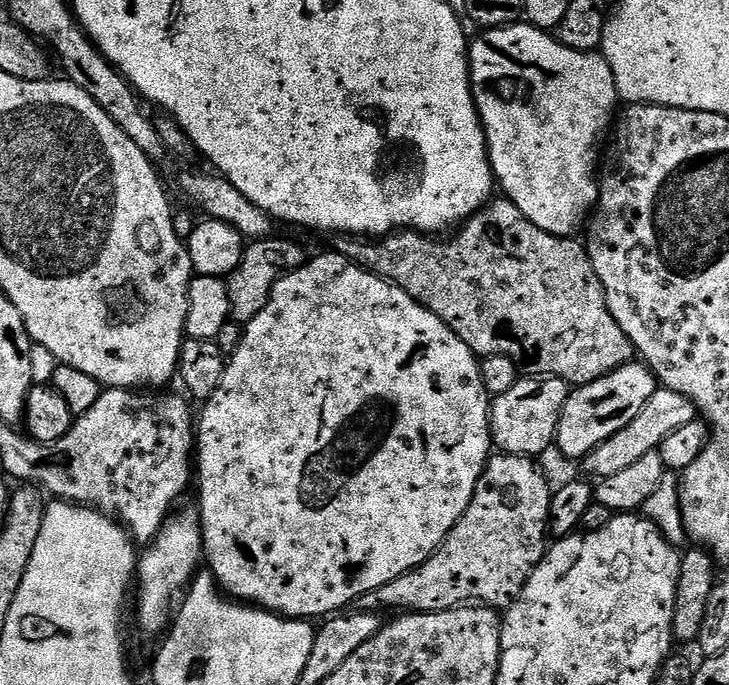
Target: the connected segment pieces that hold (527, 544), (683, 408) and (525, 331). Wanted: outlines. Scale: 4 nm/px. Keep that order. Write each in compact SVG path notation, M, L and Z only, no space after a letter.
M493 455L484 467L466 514L462 514L439 550L422 566L394 578L394 582L378 589L374 594L377 606L393 608L396 614L441 612L465 606L487 606L497 610L511 608L524 593L526 582L544 560L550 544L548 515L554 488L548 485L543 470L536 464L539 463L530 456Z
M657 387L650 402L642 406L642 414L638 414L638 418L634 418L630 426L618 430L614 438L606 438L606 442L602 442L590 455L584 457L582 467L589 472L587 473L589 477L596 476L597 481L610 478L614 474L621 473L622 470L629 469L634 462L638 462L638 458L646 458L646 454L657 451L661 442L670 438L674 430L686 426L686 422L697 419L697 416L696 407L692 405L690 398L682 394L674 394L674 390L666 387Z
M507 198L493 199L487 206L481 208L471 220L467 221L460 231L452 234L457 234L457 236L449 235L447 238L437 238L432 234L411 230L394 232L383 239L340 234L335 237L334 250L340 256L345 256L347 260L354 262L359 268L366 269L367 272L378 278L388 280L406 294L410 294L410 298L414 298L426 310L430 310L438 318L442 318L442 322L446 322L446 326L450 326L450 330L454 330L454 334L458 334L458 338L462 338L462 342L466 342L466 346L470 346L470 350L475 352L477 357L510 358L514 363L519 364L529 377L557 376L558 379L566 381L570 386L579 386L594 382L603 376L609 376L614 370L618 370L633 359L634 349L630 338L626 338L626 334L622 334L622 326L618 326L618 322L614 322L614 314L610 314L610 310L606 306L606 294L602 282L598 278L598 274L594 274L594 266L588 257L587 247L581 241L579 244L579 239L555 236L554 234L546 234L546 230L538 230L538 226L534 226L534 222L530 222L530 218L526 218L522 214L522 210L518 210L518 206L514 206L512 201Z

